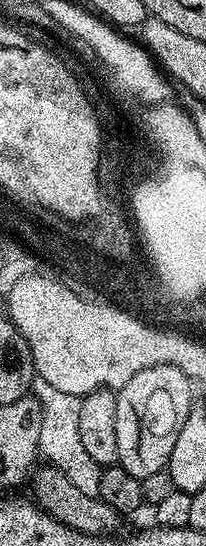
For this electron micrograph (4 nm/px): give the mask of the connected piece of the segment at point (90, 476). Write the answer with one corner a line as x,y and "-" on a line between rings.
41,378
34,380
33,395
39,400
41,407
38,454
50,466
59,468
64,476
71,481
71,485
78,487
79,493
84,493
87,497
99,497
99,481
103,469
88,456
87,449
84,448
83,441
80,440
80,396
62,393

